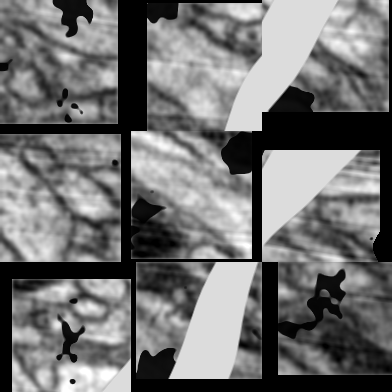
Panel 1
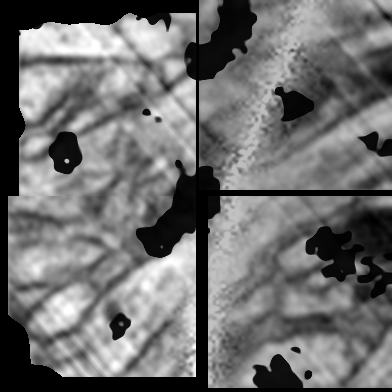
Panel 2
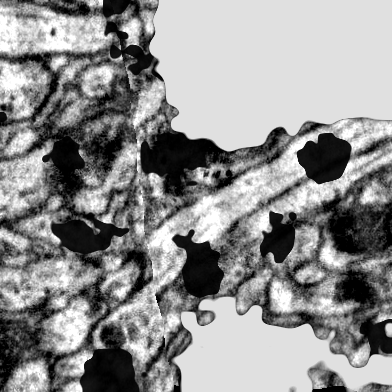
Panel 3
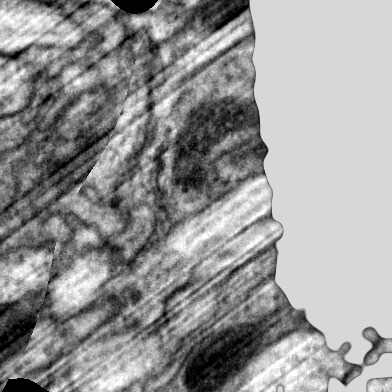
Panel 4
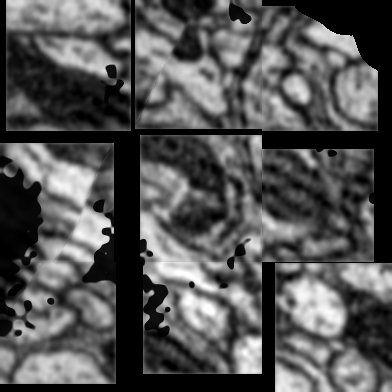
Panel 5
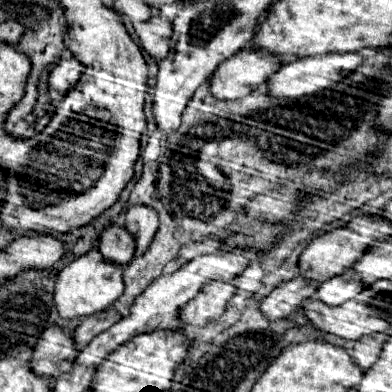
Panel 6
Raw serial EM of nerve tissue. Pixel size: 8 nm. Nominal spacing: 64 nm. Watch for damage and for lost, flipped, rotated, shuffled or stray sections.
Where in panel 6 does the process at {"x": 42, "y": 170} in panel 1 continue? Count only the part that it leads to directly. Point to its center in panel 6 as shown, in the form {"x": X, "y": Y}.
{"x": 142, "y": 223}

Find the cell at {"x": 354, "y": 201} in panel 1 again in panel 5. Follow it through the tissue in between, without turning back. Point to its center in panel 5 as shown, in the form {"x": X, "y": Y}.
{"x": 371, "y": 90}

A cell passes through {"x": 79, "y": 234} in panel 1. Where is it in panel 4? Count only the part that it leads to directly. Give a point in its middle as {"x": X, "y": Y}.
{"x": 83, "y": 325}

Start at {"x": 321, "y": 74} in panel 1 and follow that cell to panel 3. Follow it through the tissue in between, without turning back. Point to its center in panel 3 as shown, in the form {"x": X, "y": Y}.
{"x": 250, "y": 297}

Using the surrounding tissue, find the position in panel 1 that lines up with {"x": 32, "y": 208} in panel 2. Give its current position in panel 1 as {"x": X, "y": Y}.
{"x": 110, "y": 85}

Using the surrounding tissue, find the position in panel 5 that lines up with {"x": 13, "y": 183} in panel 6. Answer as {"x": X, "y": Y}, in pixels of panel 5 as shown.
{"x": 351, "y": 215}

